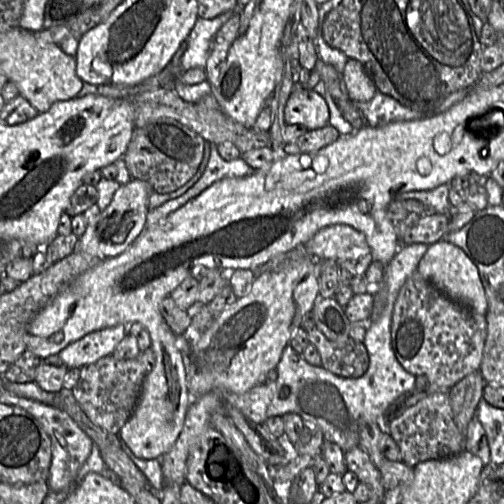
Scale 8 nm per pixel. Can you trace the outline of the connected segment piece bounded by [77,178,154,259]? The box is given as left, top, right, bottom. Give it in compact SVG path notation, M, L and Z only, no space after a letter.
M132 178L115 192L110 204L100 215L87 225L78 240L77 250L94 258L106 259L123 253L145 230L149 197L154 192L145 181Z

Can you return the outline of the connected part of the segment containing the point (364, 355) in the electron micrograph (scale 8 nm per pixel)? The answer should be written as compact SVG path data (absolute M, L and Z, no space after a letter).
M317 327L307 331L309 341L320 353L322 367L335 375L344 378L359 378L368 370L370 359L368 351L363 342L359 342L349 337L345 341L329 340Z

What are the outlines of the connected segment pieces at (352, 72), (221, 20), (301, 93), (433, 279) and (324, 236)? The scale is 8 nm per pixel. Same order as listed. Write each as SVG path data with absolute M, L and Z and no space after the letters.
M349 58L343 78L351 101L370 101L377 91L372 78L358 60Z
M236 6L213 19L197 18L187 38L187 49L181 58L181 72L192 68L205 68L216 33L234 14L240 13L242 8Z
M296 85L287 101L284 112L285 123L303 125L307 131L329 124L329 108L325 98L315 90Z
M445 239L430 244L418 264L417 271L425 280L451 300L470 309L474 313L486 315L488 301L478 268L458 246Z
M345 224L320 229L305 243L305 248L316 260L344 260L371 252L365 235Z

